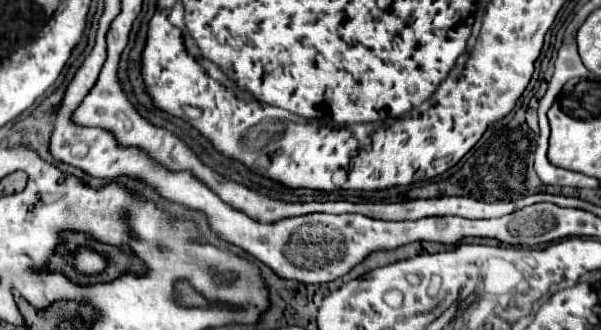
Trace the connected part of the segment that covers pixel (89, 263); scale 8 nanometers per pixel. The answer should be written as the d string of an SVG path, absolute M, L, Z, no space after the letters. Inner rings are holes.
M81 248L75 256L71 256L71 264L83 274L95 274L105 268L105 258L89 248Z

